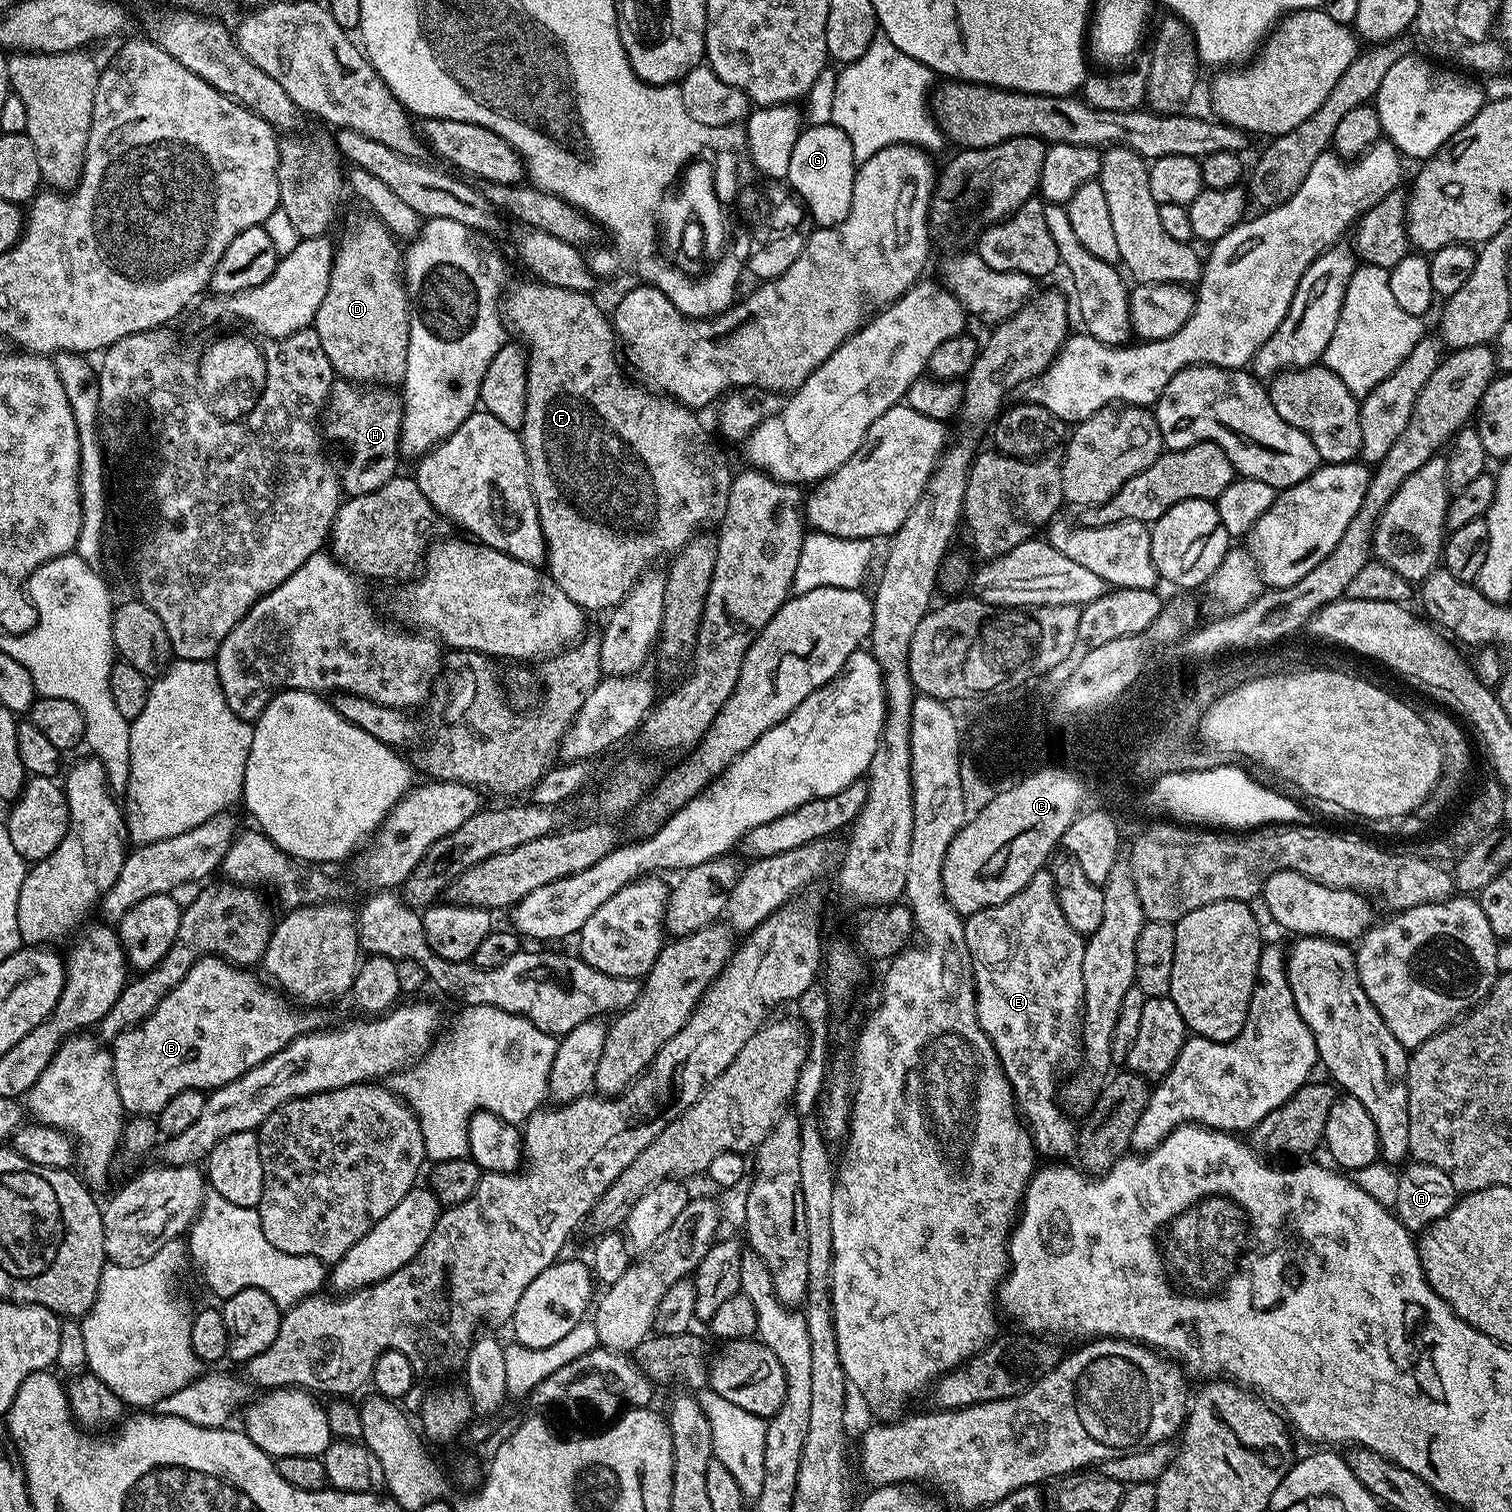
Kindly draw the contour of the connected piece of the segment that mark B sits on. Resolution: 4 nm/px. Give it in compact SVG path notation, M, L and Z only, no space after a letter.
M204 956L198 962L194 962L194 966L190 966L186 978L182 978L182 982L178 982L178 986L174 986L174 990L170 990L170 994L166 994L166 998L162 998L162 1002L158 1002L158 1006L144 1021L135 1024L133 1028L127 1028L122 1034L118 1034L115 1040L111 1041L110 1051L114 1066L114 1082L118 1086L118 1098L122 1098L125 1113L155 1117L162 1110L162 1106L166 1106L166 1102L170 1102L170 1098L174 1098L174 1094L182 1094L182 1090L194 1090L195 1088L211 1090L226 1086L230 1082L234 1082L234 1078L242 1078L242 1074L246 1074L246 1070L250 1070L261 1064L266 1058L278 1054L278 1050L285 1048L297 1036L325 1027L324 1016L320 1013L323 1011L300 1010L304 1012L295 1012L291 1008L293 1005L275 987L267 986L268 988L264 988L265 981L259 975L256 977L252 972L255 971L244 966L229 964L227 960L221 960L219 956Z

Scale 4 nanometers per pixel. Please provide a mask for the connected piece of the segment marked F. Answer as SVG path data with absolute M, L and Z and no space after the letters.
M539 282L532 284L516 284L503 293L502 319L509 329L520 335L519 343L527 353L527 376L525 378L525 418L522 427L522 439L526 458L528 459L528 481L534 494L534 502L538 506L538 522L542 526L544 547L546 549L546 571L548 575L562 586L566 598L579 608L605 608L611 610L624 600L632 589L632 585L640 577L640 573L655 560L671 558L686 546L686 542L701 531L703 524L715 525L724 517L726 502L730 498L733 469L728 469L728 460L724 452L712 441L712 436L700 425L695 411L680 404L671 396L657 394L639 383L628 384L626 377L620 373L620 364L616 361L618 337L611 319L591 299L587 292L575 292L558 286L550 286Z

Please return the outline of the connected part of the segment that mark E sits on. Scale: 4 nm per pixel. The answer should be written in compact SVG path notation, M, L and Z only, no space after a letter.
M1041 870L1021 892L1006 902L967 917L964 937L970 954L972 983L976 986L976 1017L1000 1059L1012 1094L1016 1097L1019 1115L1032 1135L1032 1145L1041 1157L1052 1156L1048 1158L1063 1161L1076 1151L1078 1128L1075 1123L1072 1125L1073 1117L1058 1099L1056 1071L1075 1048L1077 1051L1082 1036L1082 954L1085 937L1076 932L1070 922L1066 922L1066 914L1062 914L1060 903L1056 901L1056 884L1048 870Z

